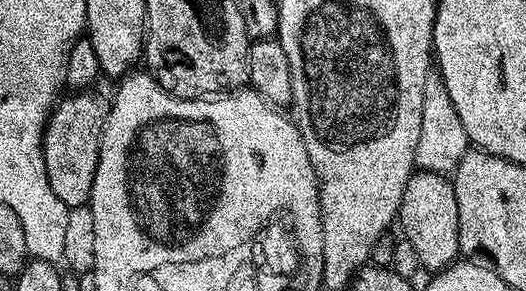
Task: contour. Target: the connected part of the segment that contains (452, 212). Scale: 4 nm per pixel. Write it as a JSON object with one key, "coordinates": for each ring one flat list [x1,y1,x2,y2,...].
{"coordinates":[[412,172,405,193,401,195,397,225,403,228,405,240,413,243,413,251,417,251,417,259,424,270,445,269,454,265,460,256,457,195,454,184,442,174]]}

